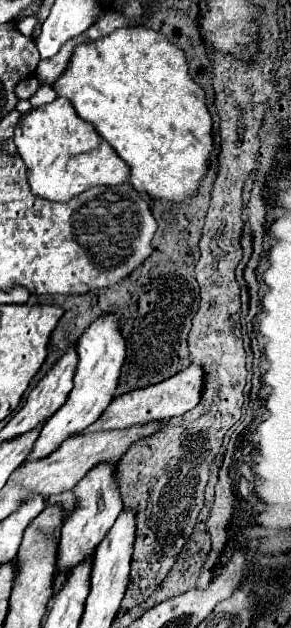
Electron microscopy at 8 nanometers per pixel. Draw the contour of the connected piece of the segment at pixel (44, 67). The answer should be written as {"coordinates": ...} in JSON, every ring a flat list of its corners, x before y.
{"coordinates":[[79,35,79,37,71,39,71,41,67,41,67,43,59,49,57,55,53,55,53,57,49,57,49,59,41,59,39,65,37,65,37,69,35,69,37,81,39,81,41,85,51,85,51,81,59,79,59,75,61,75,61,73,65,71,65,67,67,67,67,61,69,61,69,55,71,55,73,47,75,47,77,43,83,43,83,41,89,41,89,37,87,37,87,35]]}

